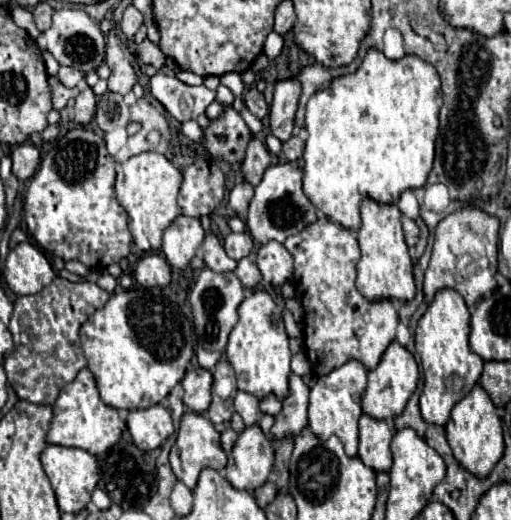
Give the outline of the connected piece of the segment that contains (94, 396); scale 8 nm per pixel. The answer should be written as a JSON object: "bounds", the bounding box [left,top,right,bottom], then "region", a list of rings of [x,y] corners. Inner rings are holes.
{"bounds":[46,369,124,455],"region":[[[82,369],[76,375],[76,379],[62,389],[62,393],[58,395],[52,407],[54,407],[54,417],[52,417],[50,431],[46,435],[48,443],[64,445],[64,447],[78,447],[92,455],[100,455],[120,441],[124,423],[120,421],[118,411],[114,407],[108,407],[102,403],[94,375],[88,369]]]}

